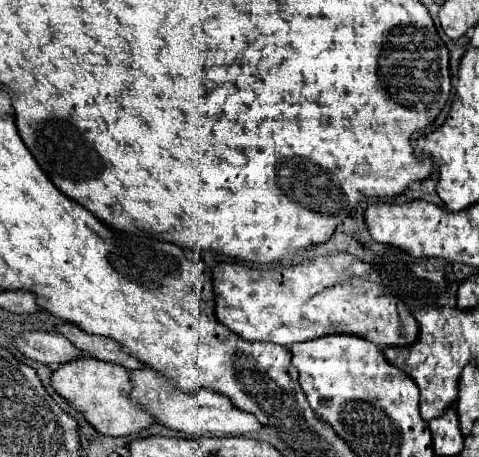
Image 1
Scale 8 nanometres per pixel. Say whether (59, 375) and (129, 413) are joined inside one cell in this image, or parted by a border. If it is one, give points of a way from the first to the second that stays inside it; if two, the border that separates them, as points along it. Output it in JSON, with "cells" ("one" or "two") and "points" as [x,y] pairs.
{"cells":"one","points":[[83,393]]}

